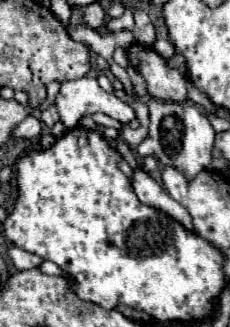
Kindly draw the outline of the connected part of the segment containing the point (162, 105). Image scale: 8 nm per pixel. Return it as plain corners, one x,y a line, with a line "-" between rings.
150,99
150,137
144,139
136,151
146,157
154,155
158,157
160,165
176,165
178,169
184,169
186,177
194,177
196,173
210,169
212,159
212,147
214,147
214,135
208,117
200,111
194,103
176,103
176,101
158,101

